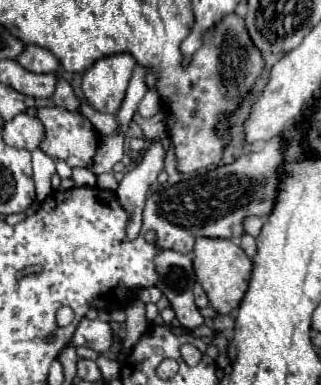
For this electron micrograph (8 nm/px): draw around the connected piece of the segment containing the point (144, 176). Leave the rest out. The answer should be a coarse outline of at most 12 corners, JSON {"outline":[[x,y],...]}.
{"outline":[[152,140],[138,166],[118,182],[130,214],[128,240],[140,232],[146,192],[164,168],[164,146]]}

